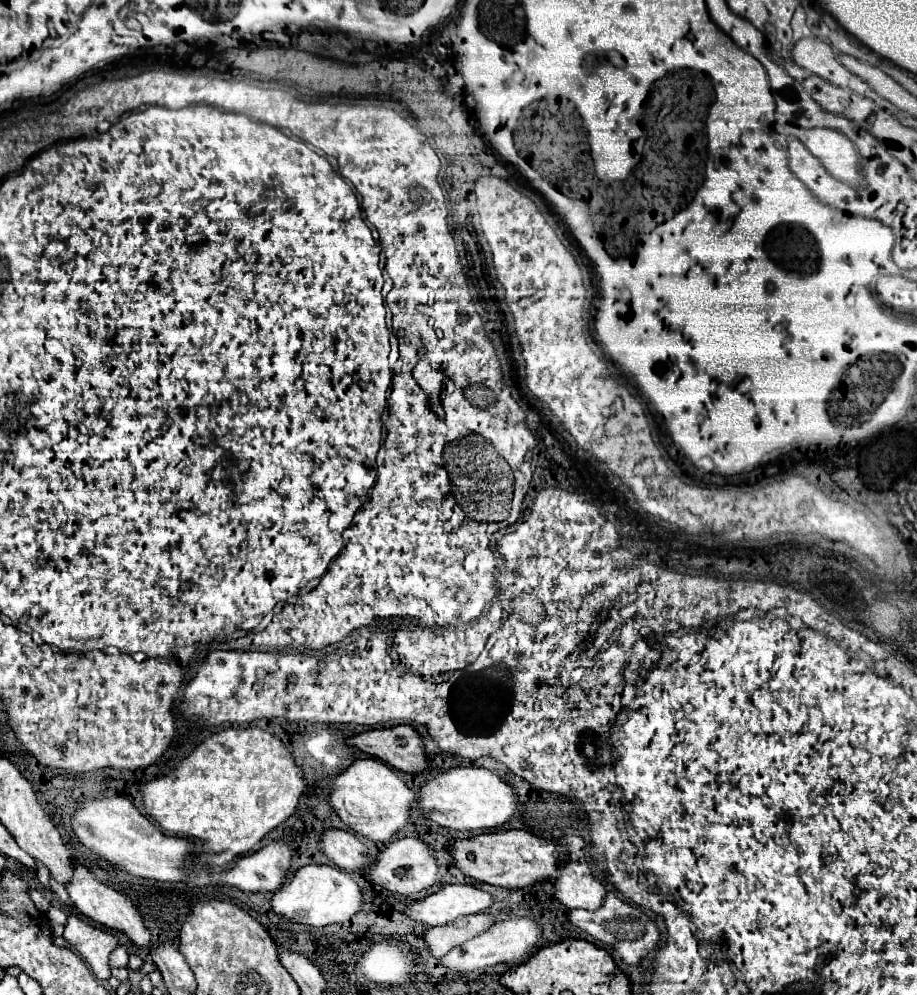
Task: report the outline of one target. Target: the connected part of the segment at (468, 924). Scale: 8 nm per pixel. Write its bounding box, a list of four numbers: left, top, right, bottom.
[424,914,496,958]

